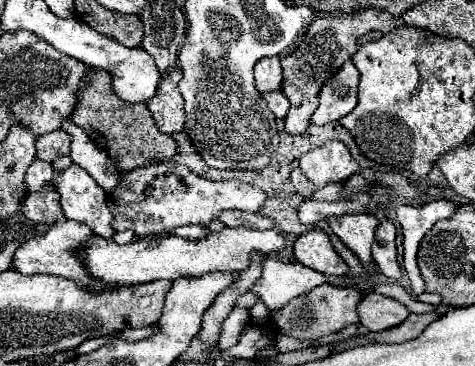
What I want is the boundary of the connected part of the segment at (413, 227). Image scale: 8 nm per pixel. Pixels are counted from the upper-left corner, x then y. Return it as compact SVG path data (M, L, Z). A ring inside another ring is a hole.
M435 200L427 202L423 206L399 206L397 208L397 220L403 228L403 266L411 280L411 290L415 296L425 292L425 282L421 278L421 272L417 268L417 248L421 238L431 230L431 226L441 218L451 218L457 210L457 204L453 200Z

